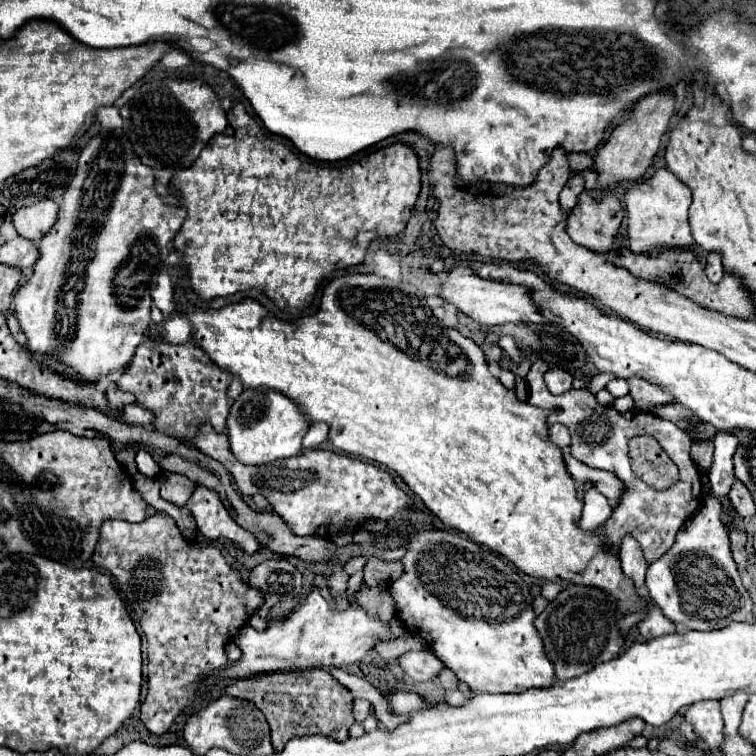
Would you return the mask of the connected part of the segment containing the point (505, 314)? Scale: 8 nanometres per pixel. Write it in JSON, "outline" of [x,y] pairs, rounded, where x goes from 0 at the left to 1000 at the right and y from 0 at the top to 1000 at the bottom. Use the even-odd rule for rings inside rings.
{"outline":[[[602,353],[594,358],[589,374],[583,377],[581,393],[589,401],[602,403],[610,414],[620,417],[623,422],[628,422],[636,430],[660,430],[660,427],[673,427],[673,425],[676,427],[718,427],[721,422],[713,419],[713,411],[697,388],[700,385],[689,377],[636,369],[620,353]]]}

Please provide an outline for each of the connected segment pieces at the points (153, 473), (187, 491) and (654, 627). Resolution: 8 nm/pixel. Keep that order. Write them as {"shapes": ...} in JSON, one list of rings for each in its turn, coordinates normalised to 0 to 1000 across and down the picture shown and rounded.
{"shapes":[[[[181,597],[179,612],[181,612],[181,620],[184,620],[189,628],[194,628],[194,631],[208,631],[208,618],[210,618],[210,612],[208,612],[194,597]]],[[[216,623],[216,628],[213,628],[213,657],[216,660],[221,660],[231,668],[245,668],[247,660],[253,657],[255,647],[258,647],[258,639],[250,636],[247,631]]],[[[861,803],[858,816],[845,824],[845,835],[853,845],[866,845],[882,837],[893,837],[893,827],[882,816],[877,816],[877,811],[869,803]]]]}

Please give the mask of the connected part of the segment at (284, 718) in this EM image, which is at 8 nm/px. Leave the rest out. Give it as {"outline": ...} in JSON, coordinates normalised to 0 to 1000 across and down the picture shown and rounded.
{"outline":[[[401,885],[401,888],[380,888],[380,890],[345,890],[343,896],[324,896],[303,903],[298,909],[298,917],[306,922],[327,925],[335,927],[351,946],[356,962],[358,962],[358,983],[364,993],[374,993],[377,983],[385,975],[398,975],[398,972],[430,972],[446,980],[459,978],[459,967],[467,959],[467,946],[464,946],[464,914],[446,903],[433,885]]]}

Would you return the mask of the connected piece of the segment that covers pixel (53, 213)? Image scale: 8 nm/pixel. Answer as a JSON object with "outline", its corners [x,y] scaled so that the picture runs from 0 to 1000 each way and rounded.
{"outline":[[[57,263],[41,274],[30,274],[17,284],[20,303],[28,313],[52,319],[75,292],[78,271],[70,263]]]}

